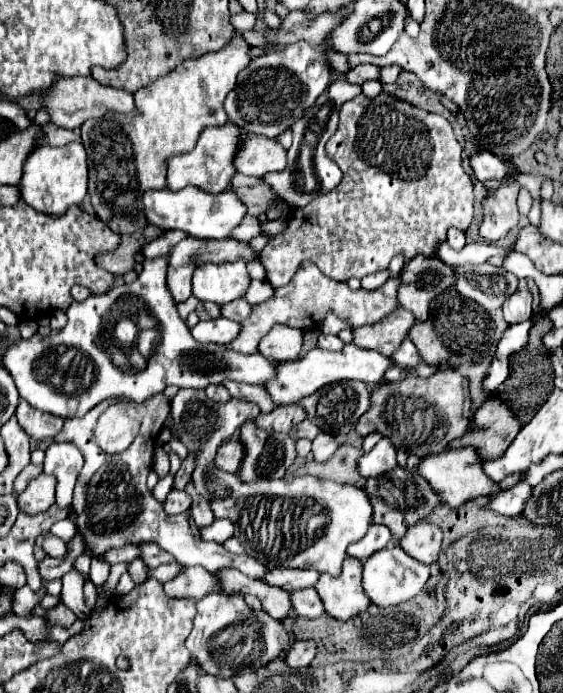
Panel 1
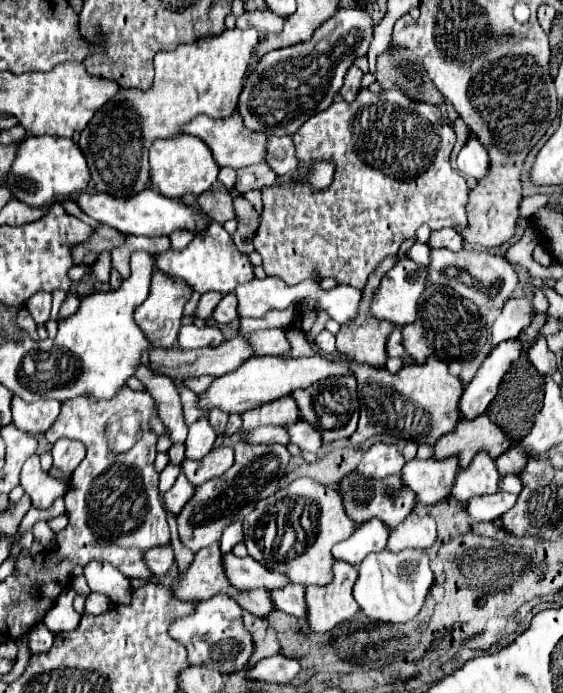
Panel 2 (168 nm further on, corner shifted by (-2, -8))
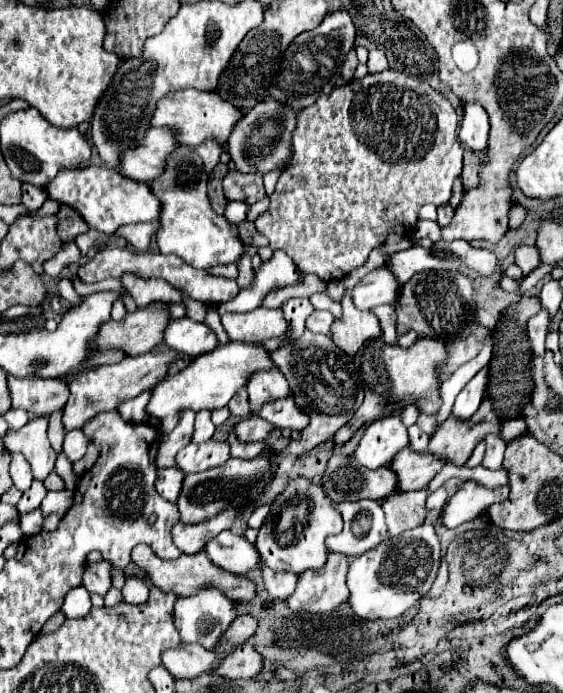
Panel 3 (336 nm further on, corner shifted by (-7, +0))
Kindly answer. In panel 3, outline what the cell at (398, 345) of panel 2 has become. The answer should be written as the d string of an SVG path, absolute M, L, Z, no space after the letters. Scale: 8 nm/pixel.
M378 305L376 309L372 309L372 313L378 317L380 321L380 329L382 329L382 339L386 343L396 343L396 313L392 309L392 305Z

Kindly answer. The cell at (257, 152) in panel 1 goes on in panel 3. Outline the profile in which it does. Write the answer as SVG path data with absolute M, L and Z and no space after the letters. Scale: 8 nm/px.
M190 87L190 89L180 89L180 91L166 93L156 103L150 125L170 129L170 133L176 133L176 141L184 143L184 145L198 147L208 137L214 137L222 145L226 145L228 133L232 131L232 125L236 125L236 121L240 117L242 117L242 113L238 109L232 109L232 105L228 105L228 101L220 101L220 97L216 97L216 93L198 91L198 89Z

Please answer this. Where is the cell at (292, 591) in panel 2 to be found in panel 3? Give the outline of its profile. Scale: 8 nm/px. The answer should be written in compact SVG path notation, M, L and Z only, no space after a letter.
M262 565L262 581L266 585L270 599L284 601L288 597L288 593L292 593L292 589L296 589L298 575L284 573L284 571L272 571L270 567Z

